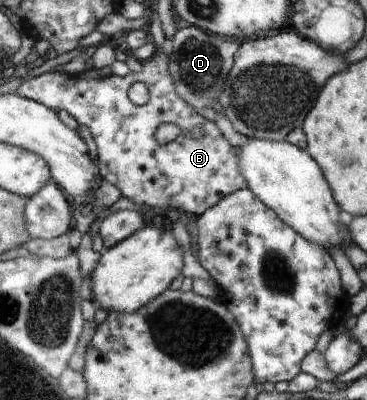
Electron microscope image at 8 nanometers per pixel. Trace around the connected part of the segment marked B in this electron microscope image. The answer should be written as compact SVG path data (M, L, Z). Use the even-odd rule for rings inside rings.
M166 39L162 48L157 52L157 57L146 59L139 72L130 72L126 76L107 75L103 79L84 79L79 73L69 75L61 72L44 72L29 81L23 81L16 90L17 95L41 102L49 108L59 111L67 111L77 123L87 125L97 145L97 153L102 179L116 185L122 197L128 197L137 208L142 205L147 207L161 207L161 209L179 209L185 211L187 216L197 219L219 204L224 197L247 188L248 183L240 169L240 149L221 134L215 122L207 120L203 116L189 108L176 92L171 72L168 68L169 56L173 52L172 40ZM136 81L142 81L149 89L150 97L144 105L133 104L127 98L127 90ZM162 123L175 123L181 128L179 136L167 145L159 145L154 137L155 130ZM201 127L203 135L194 137L193 129Z

